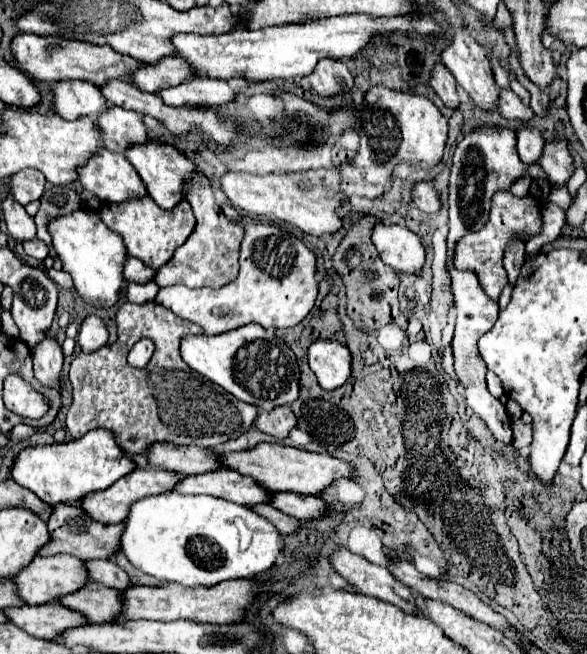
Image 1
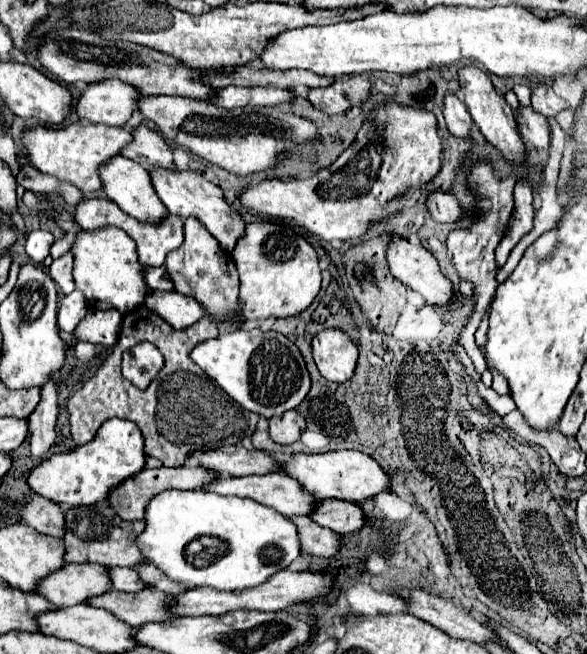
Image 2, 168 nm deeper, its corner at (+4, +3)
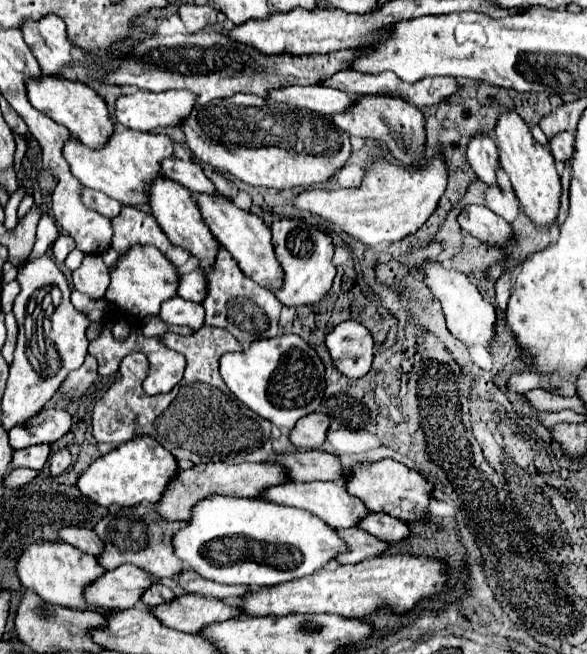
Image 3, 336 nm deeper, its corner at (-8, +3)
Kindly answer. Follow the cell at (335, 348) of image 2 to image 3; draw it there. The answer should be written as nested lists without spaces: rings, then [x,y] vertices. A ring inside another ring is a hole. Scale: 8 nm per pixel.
[[[344,321],[326,335],[326,347],[332,355],[336,369],[350,377],[360,379],[370,371],[374,357],[374,341],[370,331],[358,321]]]

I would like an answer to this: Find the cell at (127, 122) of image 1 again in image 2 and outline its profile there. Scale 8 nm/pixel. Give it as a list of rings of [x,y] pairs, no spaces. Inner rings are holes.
[[[138,125],[136,129],[132,129],[132,135],[134,141],[126,149],[122,149],[122,157],[140,163],[146,169],[156,169],[156,167],[176,169],[176,165],[166,165],[166,163],[174,163],[174,159],[170,145],[162,135],[150,131],[146,125]]]

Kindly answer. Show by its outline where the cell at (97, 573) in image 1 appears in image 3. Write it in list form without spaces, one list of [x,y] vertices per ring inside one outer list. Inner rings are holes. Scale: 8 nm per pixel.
[[[156,581],[154,585],[150,585],[150,587],[144,591],[144,595],[142,595],[142,603],[148,605],[148,607],[166,603],[166,601],[170,601],[170,599],[174,599],[172,589],[168,589],[166,585],[162,585],[160,581]]]

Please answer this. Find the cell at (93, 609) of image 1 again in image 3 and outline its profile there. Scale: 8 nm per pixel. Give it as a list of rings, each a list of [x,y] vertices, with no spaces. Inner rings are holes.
[[[180,595],[164,605],[150,607],[150,613],[170,629],[198,633],[208,623],[238,617],[240,609],[204,595]]]

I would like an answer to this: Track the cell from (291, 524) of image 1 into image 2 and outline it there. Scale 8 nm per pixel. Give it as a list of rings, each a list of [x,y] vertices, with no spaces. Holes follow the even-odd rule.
[[[292,517],[292,521],[300,529],[302,551],[312,553],[316,557],[334,557],[340,551],[342,535],[334,533],[328,527],[318,525],[310,517]]]

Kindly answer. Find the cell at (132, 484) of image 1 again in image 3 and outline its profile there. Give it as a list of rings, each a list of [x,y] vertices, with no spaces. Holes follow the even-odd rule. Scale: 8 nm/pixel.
[[[200,463],[192,469],[176,473],[176,481],[168,485],[168,493],[154,505],[160,517],[166,521],[186,521],[190,507],[208,497],[208,495],[232,495],[232,497],[258,497],[258,493],[266,487],[280,485],[288,477],[284,475],[284,469],[280,465],[272,463],[240,463],[240,465],[228,465],[228,463]]]

